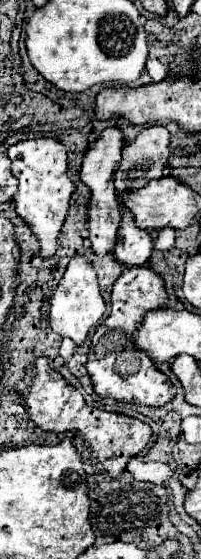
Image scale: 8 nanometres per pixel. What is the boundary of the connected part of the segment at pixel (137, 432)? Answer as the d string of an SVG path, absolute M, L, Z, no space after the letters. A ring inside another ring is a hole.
M39 358L37 362L37 374L33 378L29 396L25 400L25 408L31 416L31 420L45 432L77 432L81 434L87 444L91 454L105 466L105 470L109 472L111 478L117 478L127 462L137 456L147 442L151 440L151 428L149 424L137 420L137 418L129 418L123 414L115 414L115 412L105 412L99 408L89 406L81 392L75 390L73 386L69 386L45 360Z

